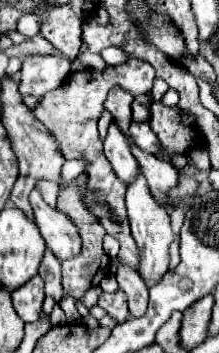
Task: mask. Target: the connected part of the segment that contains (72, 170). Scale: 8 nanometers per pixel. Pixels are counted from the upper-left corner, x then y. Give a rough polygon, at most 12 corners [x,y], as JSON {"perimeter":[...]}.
{"perimeter":[[69,160],[63,164],[61,184],[67,186],[79,176],[87,162]]}

